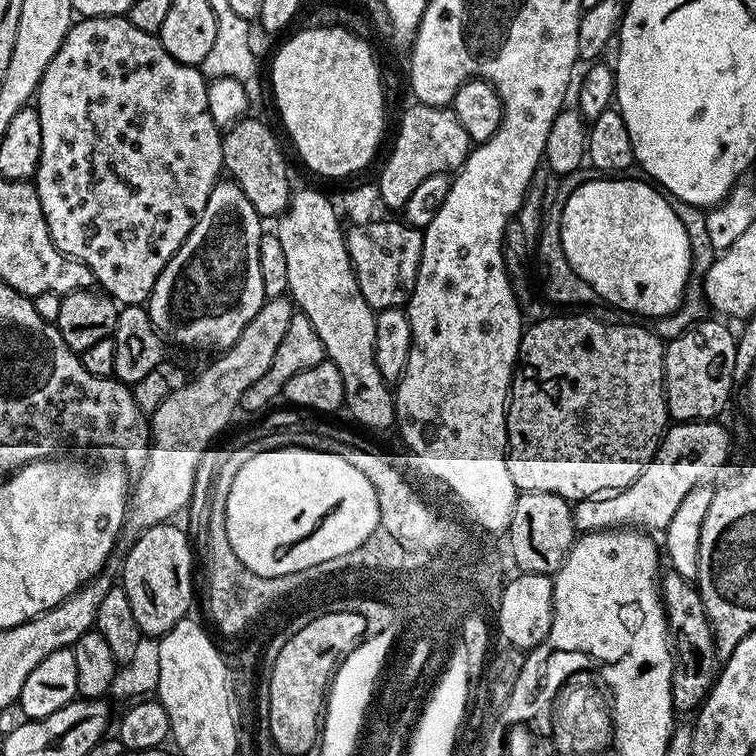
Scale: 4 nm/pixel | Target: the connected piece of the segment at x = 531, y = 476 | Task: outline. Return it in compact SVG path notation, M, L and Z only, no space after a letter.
M545 315L536 323L529 323L520 338L520 355L512 374L512 386L508 398L508 469L514 486L520 492L545 492L558 494L563 500L575 502L599 497L613 490L630 488L652 460L660 438L670 424L668 399L664 396L664 349L665 341L656 337L651 327L639 328L636 324L603 324L592 316Z

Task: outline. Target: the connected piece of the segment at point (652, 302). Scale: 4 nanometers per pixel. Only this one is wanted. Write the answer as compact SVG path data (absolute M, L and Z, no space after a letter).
M589 178L584 184L580 184L566 198L564 209L560 211L560 241L562 250L570 262L573 270L591 286L593 293L600 296L608 304L613 304L616 308L621 308L624 312L637 312L640 316L647 318L659 318L669 316L679 308L684 301L684 294L689 287L688 275L694 272L692 267L692 251L690 250L690 238L686 238L686 226L678 222L678 214L674 214L672 200L659 187L651 183L643 184L640 180L624 180L628 178Z

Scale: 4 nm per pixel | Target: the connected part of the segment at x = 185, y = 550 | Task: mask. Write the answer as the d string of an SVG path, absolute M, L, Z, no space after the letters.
M165 522L163 524L155 524L154 527L146 529L145 532L139 533L135 537L136 540L132 544L132 549L125 555L122 560L122 586L126 590L126 598L130 598L130 610L134 610L134 622L138 622L141 633L145 637L153 636L159 638L164 633L169 632L177 622L185 619L189 615L188 607L192 604L192 564L194 568L194 549L190 543L190 537L183 527L175 528L175 523Z

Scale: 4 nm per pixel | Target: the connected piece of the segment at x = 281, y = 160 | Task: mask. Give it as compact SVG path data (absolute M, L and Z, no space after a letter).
M252 119L239 120L234 127L223 133L224 172L246 194L246 198L250 198L250 206L258 210L260 217L279 218L287 212L294 191L294 184L288 181L288 160L271 126Z

